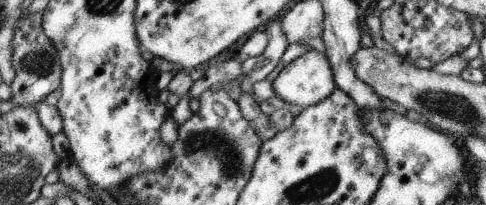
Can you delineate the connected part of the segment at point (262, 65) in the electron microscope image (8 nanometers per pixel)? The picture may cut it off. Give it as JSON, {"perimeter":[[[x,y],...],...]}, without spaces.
{"perimeter":[[[281,16],[269,24],[270,39],[263,52],[257,56],[250,56],[240,64],[241,74],[246,77],[246,85],[263,80],[277,65],[286,46],[285,34],[279,28]]]}

